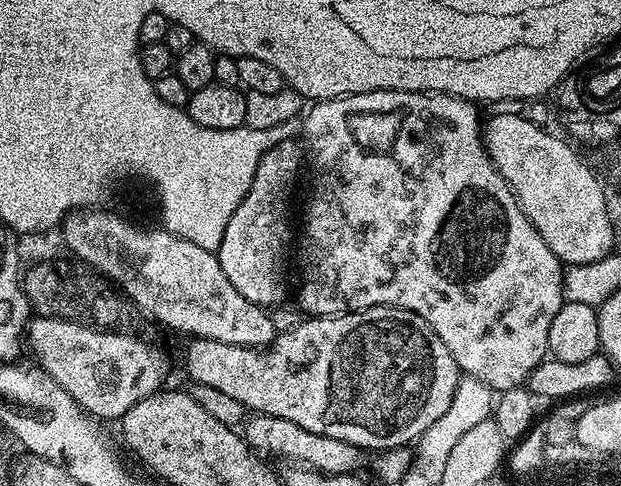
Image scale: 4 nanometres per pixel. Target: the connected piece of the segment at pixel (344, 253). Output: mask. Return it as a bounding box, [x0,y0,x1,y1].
[298,91,564,393]

